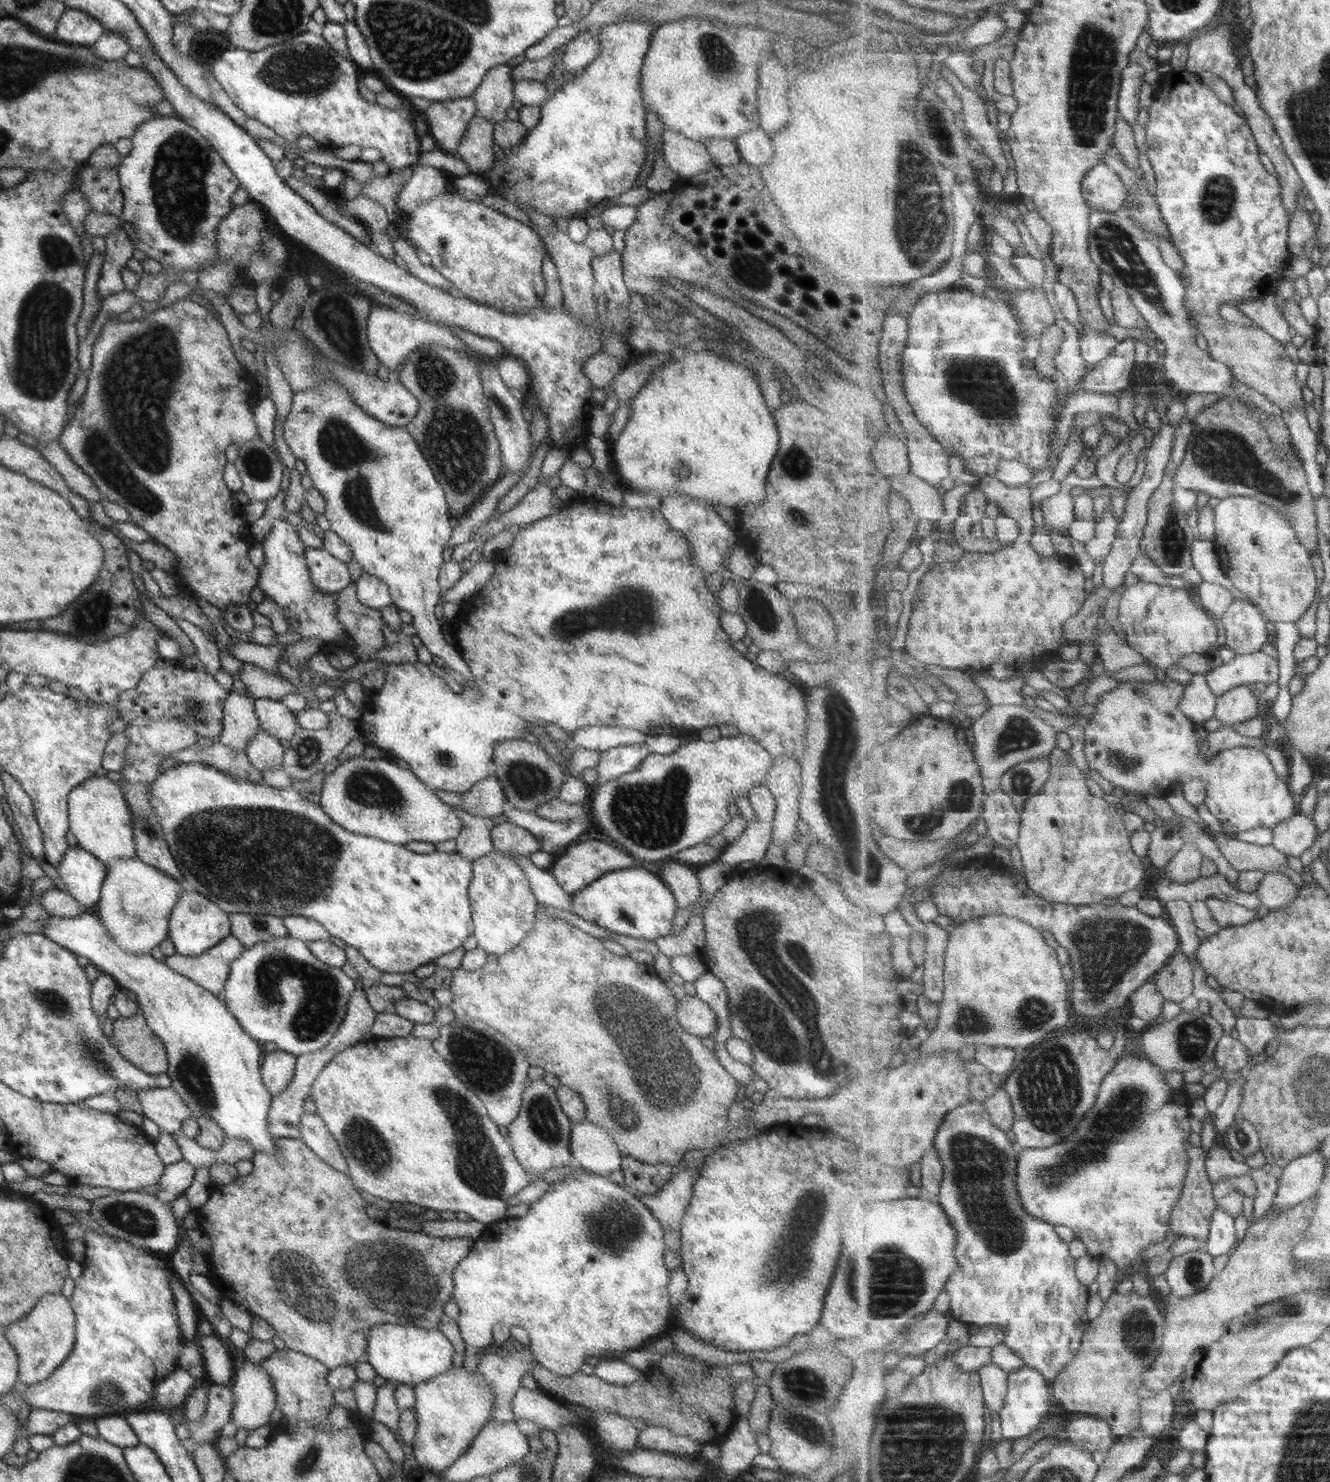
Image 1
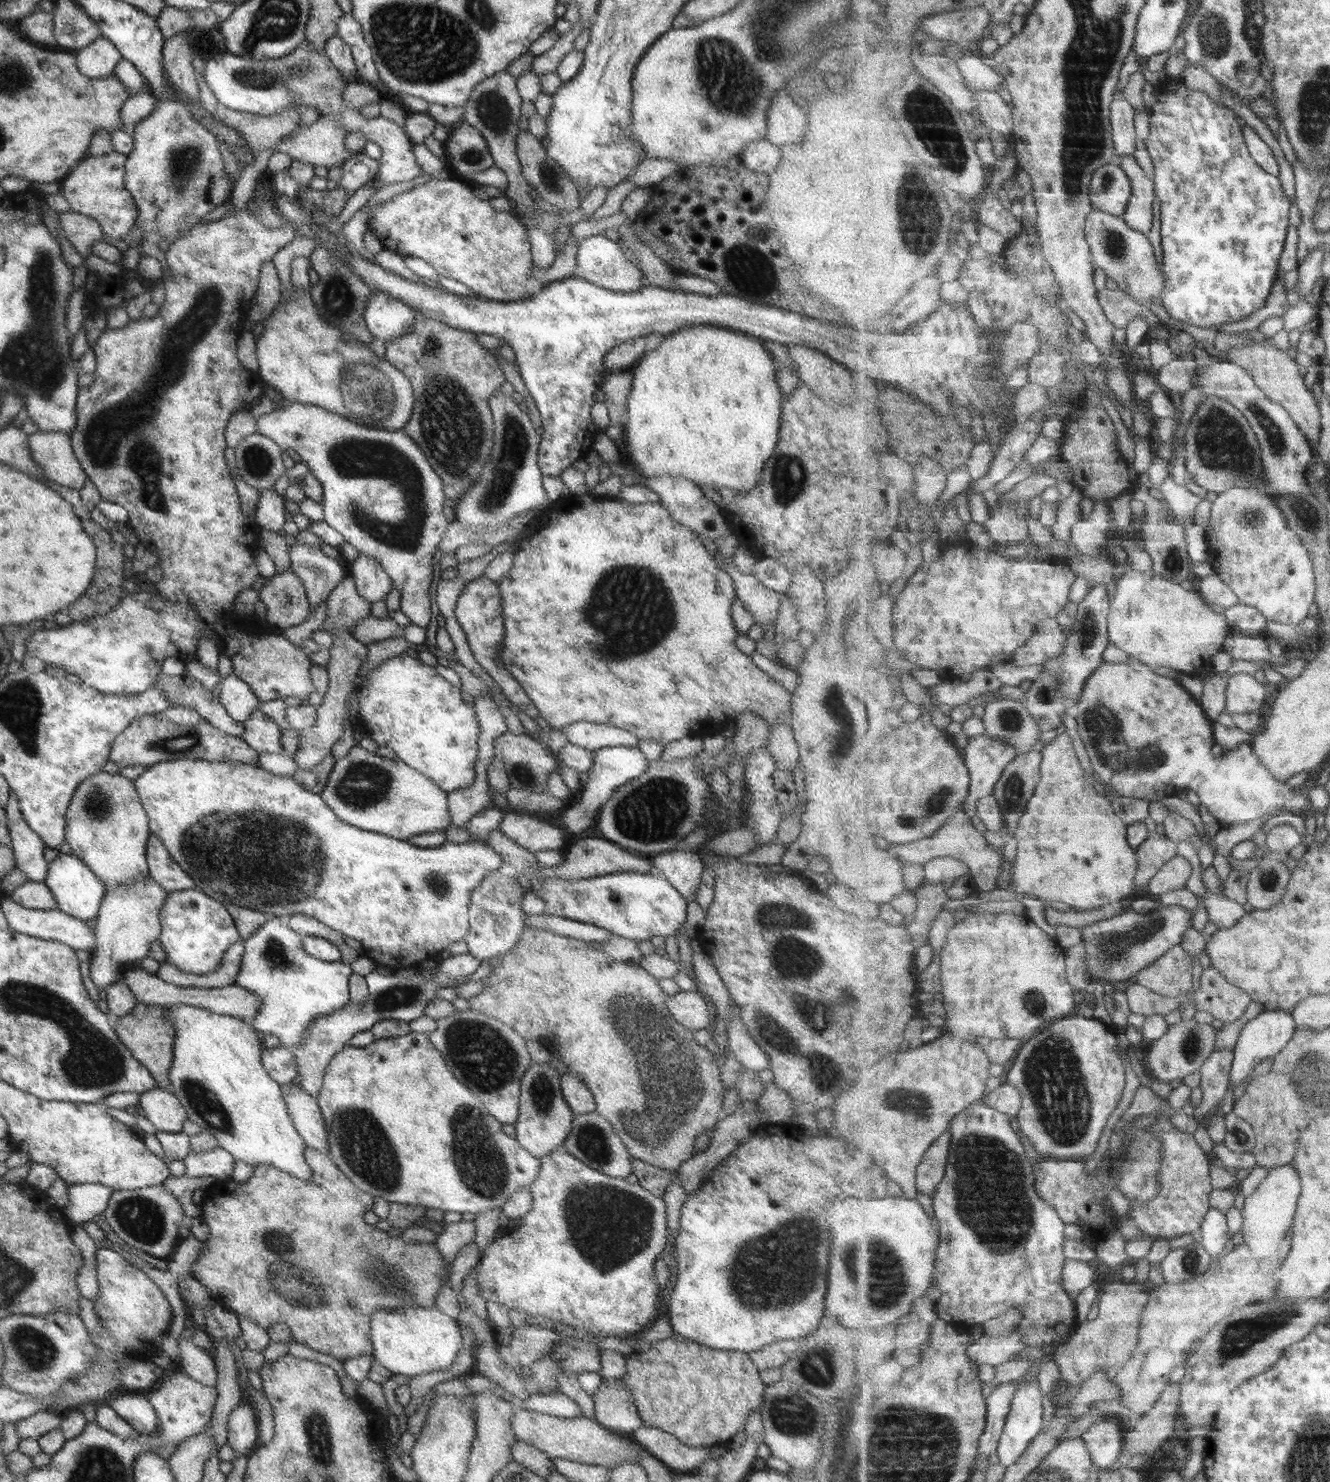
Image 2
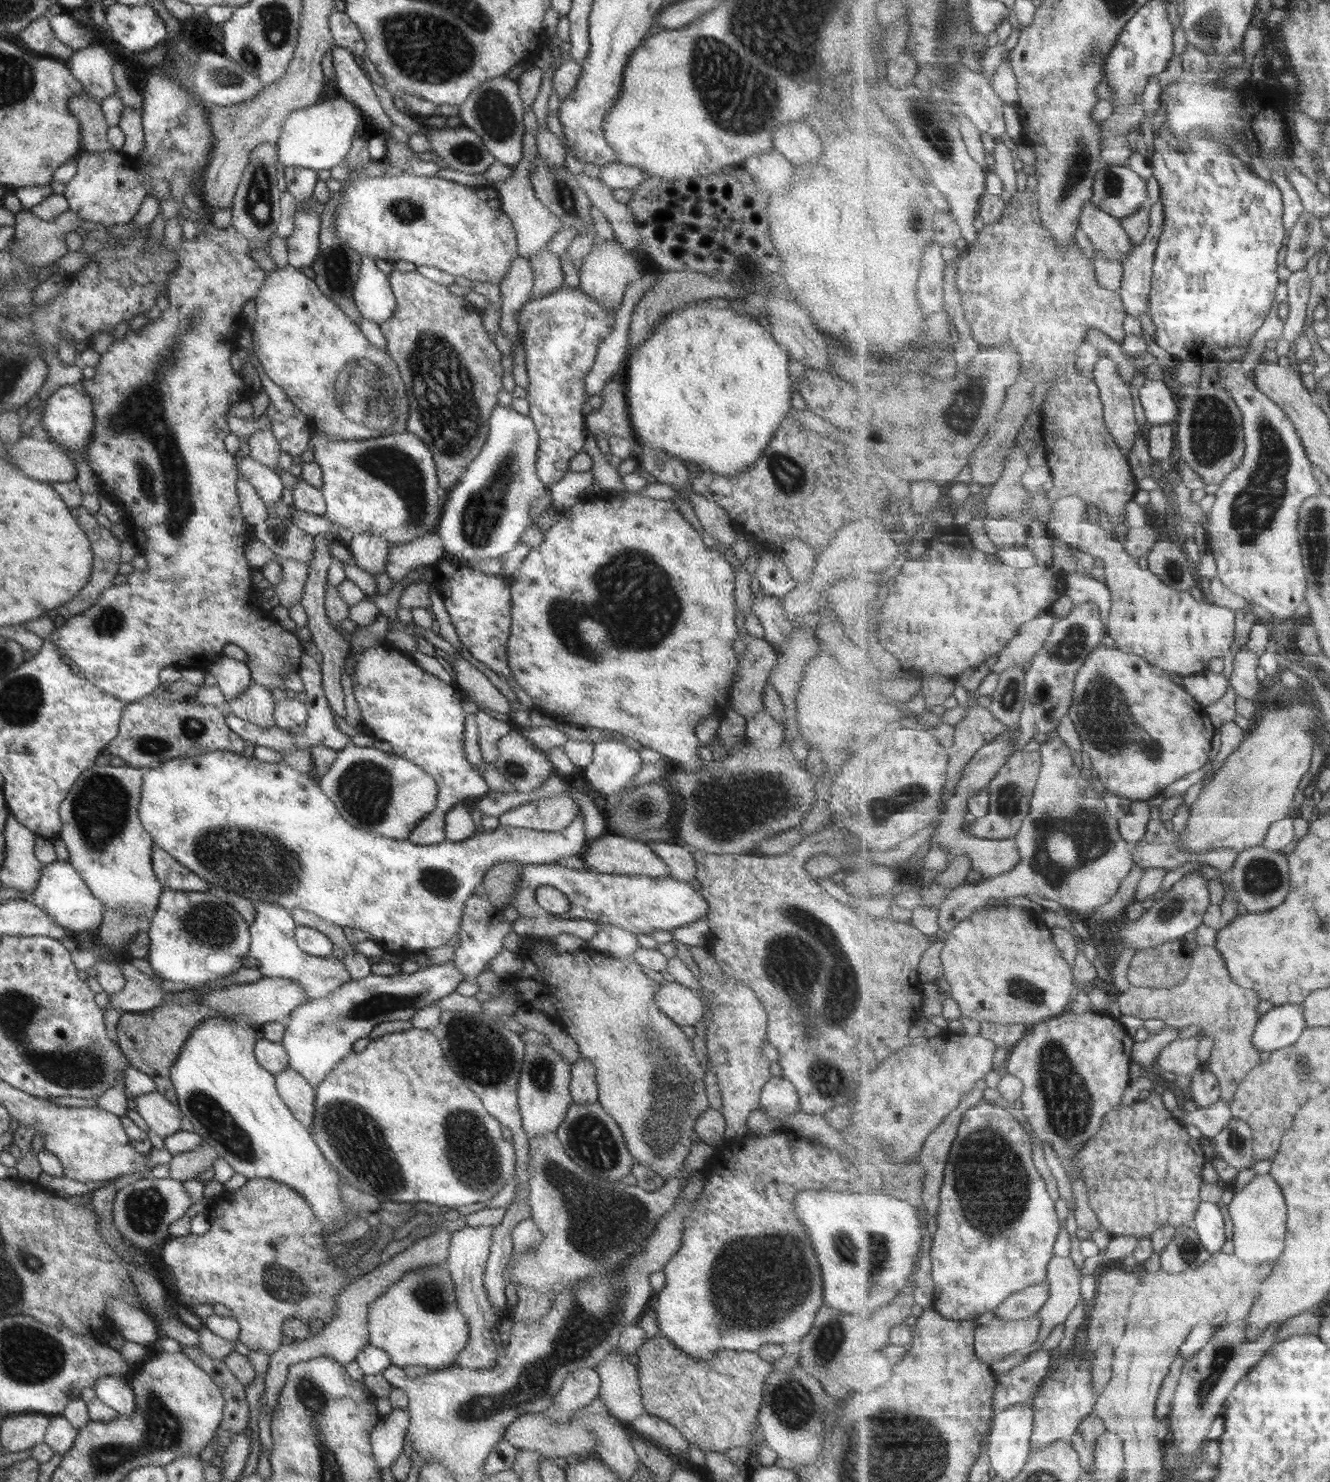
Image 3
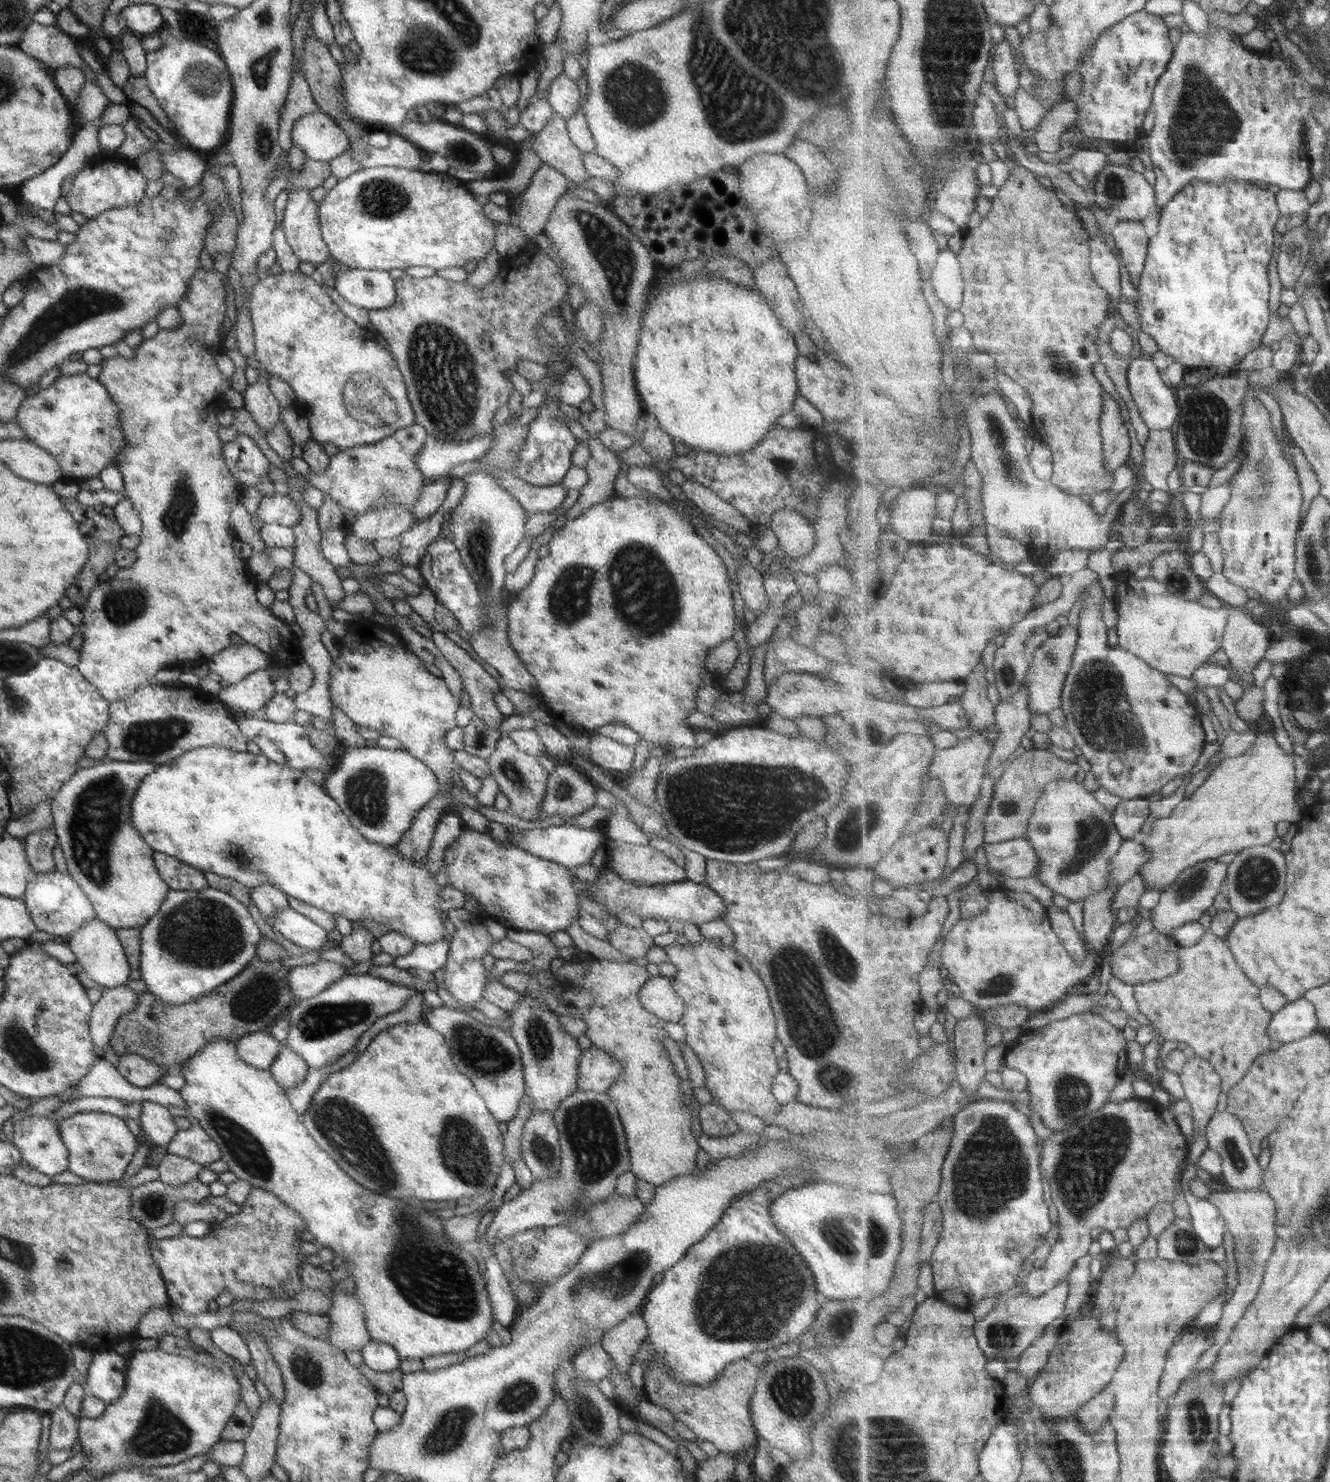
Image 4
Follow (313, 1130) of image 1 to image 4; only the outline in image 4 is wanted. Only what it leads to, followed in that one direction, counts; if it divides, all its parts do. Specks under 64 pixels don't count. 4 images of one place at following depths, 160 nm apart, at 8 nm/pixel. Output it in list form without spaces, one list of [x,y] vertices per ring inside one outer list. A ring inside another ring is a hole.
[[[281,1042],[282,1046],[276,1059],[268,1070],[277,1083],[277,1086],[283,1088],[293,1088],[305,1080],[308,1068],[305,1062],[293,1051],[287,1049],[286,1042]]]

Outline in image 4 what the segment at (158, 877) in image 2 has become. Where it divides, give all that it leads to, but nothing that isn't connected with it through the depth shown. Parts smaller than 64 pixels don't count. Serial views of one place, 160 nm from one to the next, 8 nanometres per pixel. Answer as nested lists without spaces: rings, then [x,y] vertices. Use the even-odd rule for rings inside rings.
[[[152,851],[152,859],[161,880],[171,890],[203,890],[206,880],[203,873],[176,858]]]

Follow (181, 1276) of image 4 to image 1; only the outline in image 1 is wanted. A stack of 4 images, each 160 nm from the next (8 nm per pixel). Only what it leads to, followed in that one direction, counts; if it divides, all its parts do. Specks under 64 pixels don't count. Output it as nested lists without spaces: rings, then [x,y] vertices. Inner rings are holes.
[[[274,1138],[274,1153],[257,1151],[251,1158],[252,1171],[238,1177],[226,1185],[213,1184],[207,1202],[196,1210],[197,1225],[211,1244],[207,1260],[209,1280],[214,1284],[223,1298],[228,1297],[237,1302],[251,1315],[262,1318],[274,1330],[274,1334],[283,1340],[284,1346],[295,1352],[310,1356],[325,1368],[352,1366],[367,1360],[366,1346],[369,1329],[377,1324],[395,1324],[401,1326],[419,1326],[433,1328],[439,1324],[443,1304],[452,1298],[452,1272],[457,1262],[470,1252],[475,1240],[470,1238],[447,1239],[431,1237],[424,1233],[390,1229],[385,1224],[376,1223],[365,1215],[366,1202],[357,1191],[349,1177],[325,1164],[303,1141],[293,1138]]]

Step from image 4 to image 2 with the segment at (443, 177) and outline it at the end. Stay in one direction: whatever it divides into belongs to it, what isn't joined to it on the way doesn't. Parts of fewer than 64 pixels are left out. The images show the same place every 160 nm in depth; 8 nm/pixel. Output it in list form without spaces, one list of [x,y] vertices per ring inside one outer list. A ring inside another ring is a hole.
[[[430,179],[409,191],[385,199],[369,210],[367,238],[383,244],[383,247],[385,244],[385,248],[399,256],[403,254],[421,258],[434,269],[436,275],[458,281],[477,298],[509,302],[538,294],[541,287],[530,277],[534,264],[531,245],[522,222],[513,212],[496,212],[487,201],[475,197],[472,189],[458,179]]]

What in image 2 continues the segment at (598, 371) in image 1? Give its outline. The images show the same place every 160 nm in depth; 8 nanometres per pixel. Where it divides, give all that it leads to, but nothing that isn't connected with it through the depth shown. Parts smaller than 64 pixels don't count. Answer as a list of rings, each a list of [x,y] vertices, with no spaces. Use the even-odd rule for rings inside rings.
[[[638,336],[627,342],[623,342],[610,348],[602,358],[602,366],[604,370],[613,372],[631,371],[638,359],[643,355],[643,339],[647,336]]]

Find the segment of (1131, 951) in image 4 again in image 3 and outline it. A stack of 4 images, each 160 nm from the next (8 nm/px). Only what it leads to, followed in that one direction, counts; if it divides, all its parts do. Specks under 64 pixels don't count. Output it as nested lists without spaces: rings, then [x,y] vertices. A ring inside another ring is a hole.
[[[1181,939],[1157,948],[1137,949],[1127,970],[1128,981],[1133,987],[1171,989],[1185,981],[1191,960],[1192,950]]]

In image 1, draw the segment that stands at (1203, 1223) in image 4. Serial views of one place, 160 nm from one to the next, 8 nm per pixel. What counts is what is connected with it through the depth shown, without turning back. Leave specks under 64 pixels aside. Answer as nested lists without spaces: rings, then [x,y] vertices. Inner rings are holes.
[[[1218,1208],[1212,1216],[1207,1252],[1213,1256],[1229,1255],[1235,1242],[1237,1242],[1235,1217],[1231,1216],[1226,1210]]]

